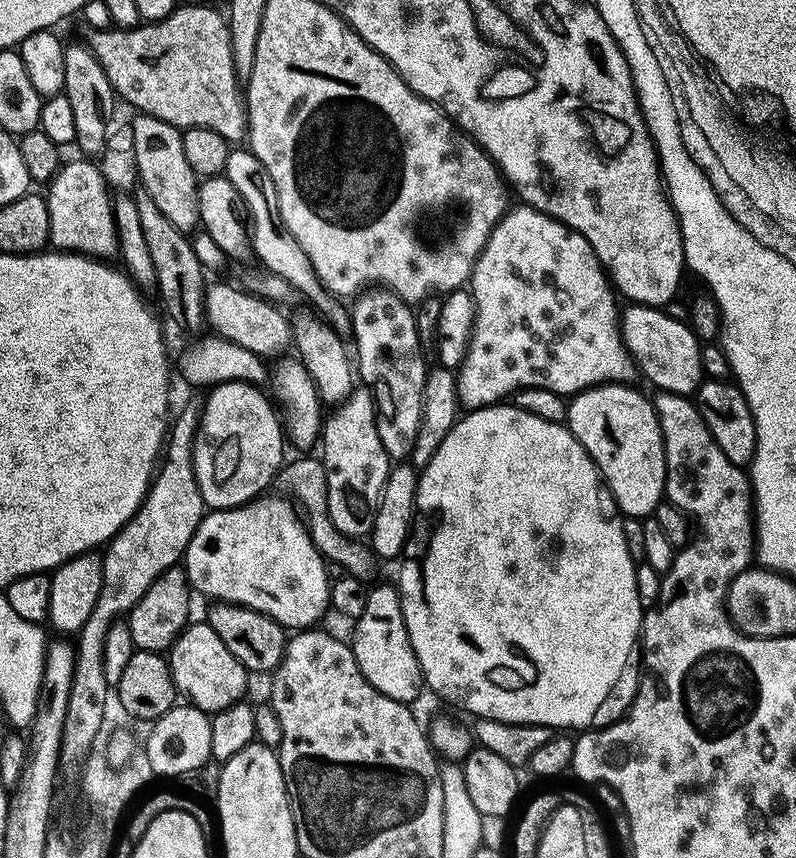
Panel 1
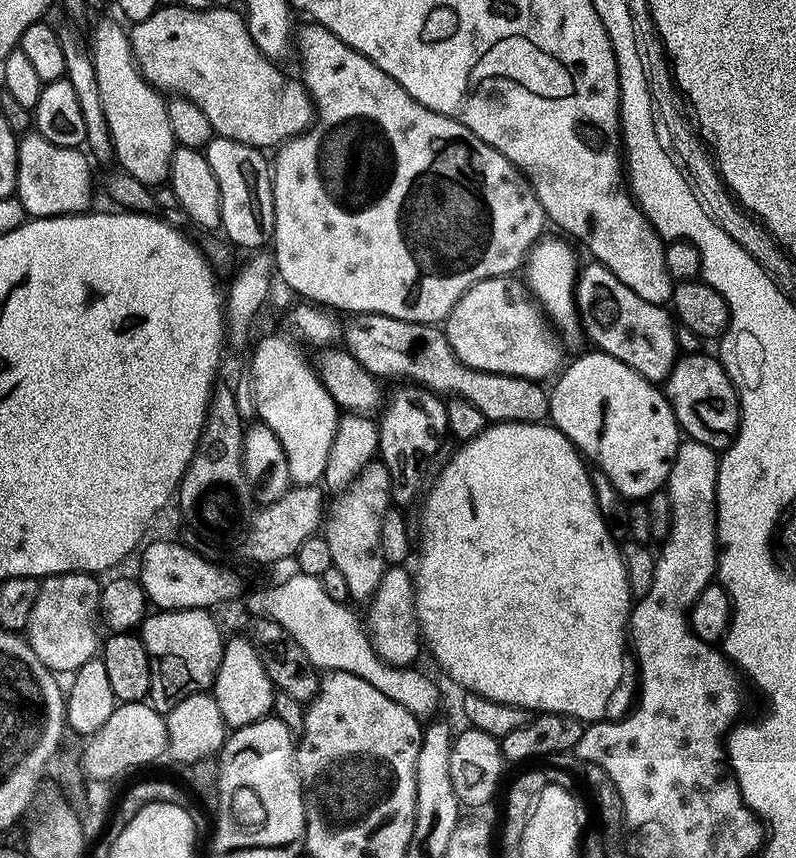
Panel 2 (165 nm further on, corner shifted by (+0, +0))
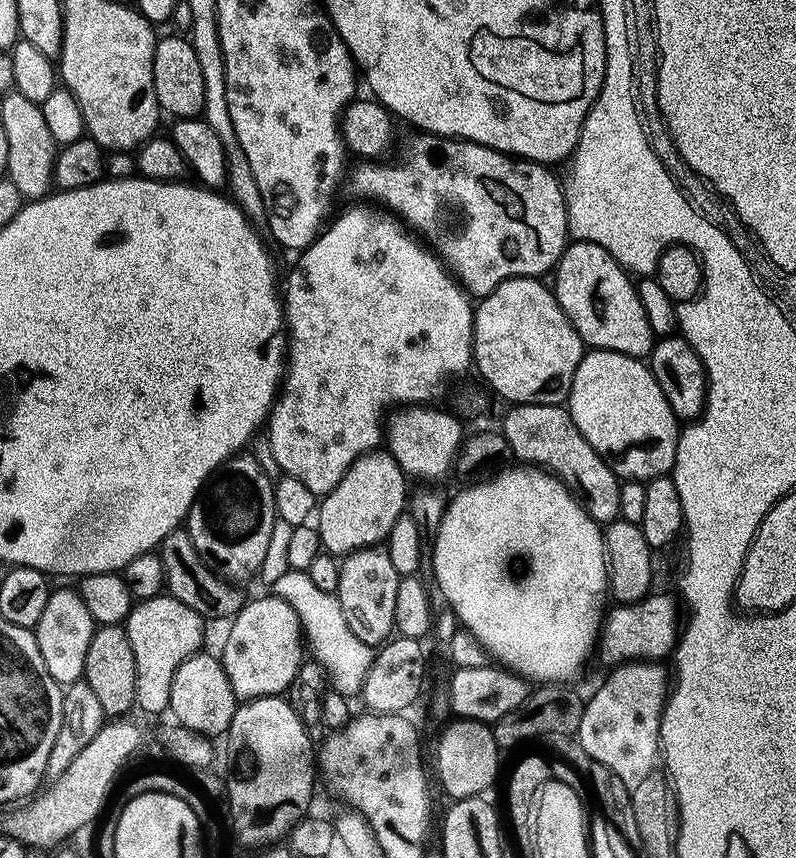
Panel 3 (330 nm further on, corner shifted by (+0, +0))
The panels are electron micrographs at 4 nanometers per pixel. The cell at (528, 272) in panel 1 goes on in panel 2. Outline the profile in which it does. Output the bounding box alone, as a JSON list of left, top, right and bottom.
[522,235,582,340]

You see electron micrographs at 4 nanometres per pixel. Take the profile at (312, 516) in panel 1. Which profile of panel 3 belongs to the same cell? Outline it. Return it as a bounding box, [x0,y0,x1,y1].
[158,527,246,622]

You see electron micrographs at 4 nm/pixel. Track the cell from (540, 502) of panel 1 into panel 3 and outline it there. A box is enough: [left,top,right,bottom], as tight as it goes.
[432,466,608,684]

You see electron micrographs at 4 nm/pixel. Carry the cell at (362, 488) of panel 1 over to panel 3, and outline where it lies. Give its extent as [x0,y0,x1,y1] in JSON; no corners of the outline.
[334,546,401,646]

